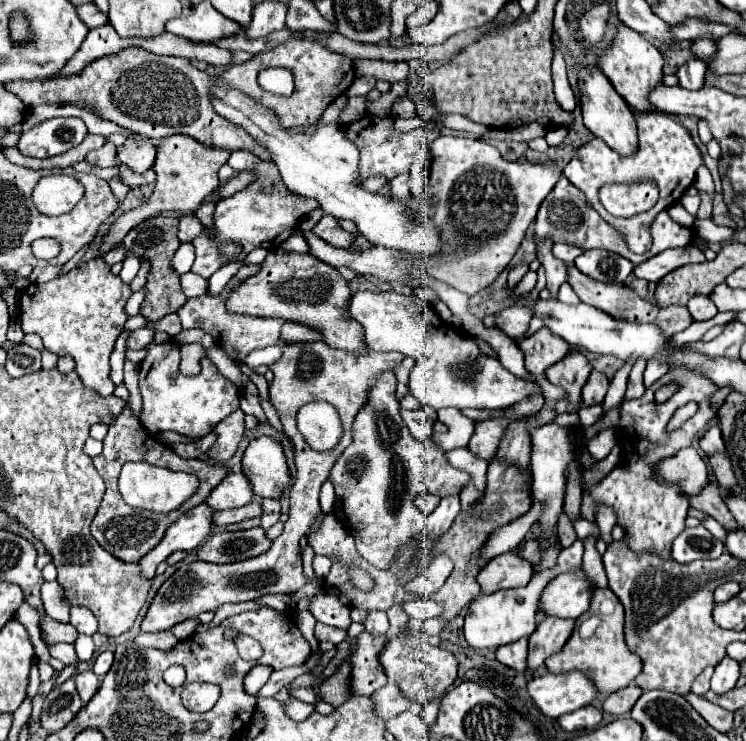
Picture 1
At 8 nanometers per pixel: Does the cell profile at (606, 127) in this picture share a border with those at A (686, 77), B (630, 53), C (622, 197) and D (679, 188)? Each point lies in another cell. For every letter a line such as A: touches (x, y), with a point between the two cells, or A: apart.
A: apart
B: touches (615, 89)
C: apart
D: touches (616, 150)

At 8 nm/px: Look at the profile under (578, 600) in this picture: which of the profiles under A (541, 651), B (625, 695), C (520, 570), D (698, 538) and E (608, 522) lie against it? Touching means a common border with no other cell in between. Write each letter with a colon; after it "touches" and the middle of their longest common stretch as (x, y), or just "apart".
A: touches (559, 618)
B: apart
C: apart
D: apart
E: apart

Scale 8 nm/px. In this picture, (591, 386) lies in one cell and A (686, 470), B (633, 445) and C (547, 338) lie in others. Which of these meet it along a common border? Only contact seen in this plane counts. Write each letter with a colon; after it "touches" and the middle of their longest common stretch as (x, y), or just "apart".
A: apart
B: apart
C: apart

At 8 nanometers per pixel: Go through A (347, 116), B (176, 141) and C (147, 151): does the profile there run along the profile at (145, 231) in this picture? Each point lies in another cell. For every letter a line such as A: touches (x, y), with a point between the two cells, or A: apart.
A: apart
B: touches (141, 222)
C: apart

